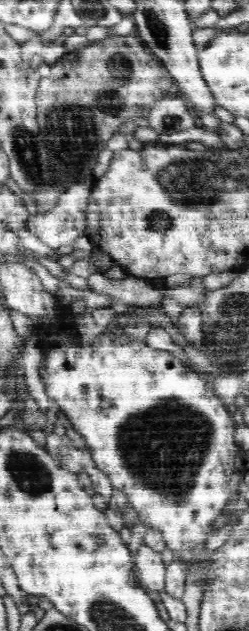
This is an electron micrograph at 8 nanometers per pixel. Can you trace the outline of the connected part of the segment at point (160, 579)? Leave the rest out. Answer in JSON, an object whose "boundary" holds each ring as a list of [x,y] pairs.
{"boundary":[[[142,544],[138,551],[135,551],[134,563],[142,585],[152,591],[160,592],[165,589],[166,565],[162,562],[159,551]]]}

